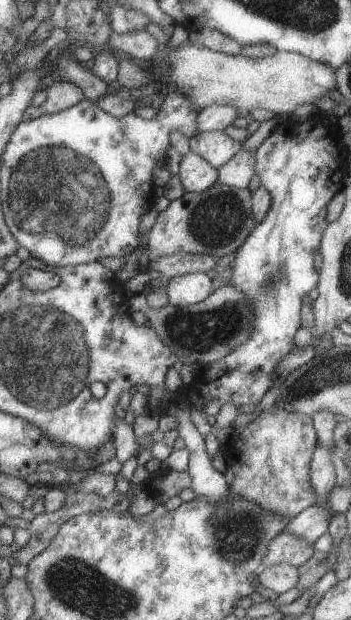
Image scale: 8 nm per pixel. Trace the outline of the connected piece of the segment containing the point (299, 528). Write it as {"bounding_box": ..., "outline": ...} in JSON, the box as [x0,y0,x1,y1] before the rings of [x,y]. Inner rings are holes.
{"bounding_box":[285,504,333,545],"outline":[[[315,504],[294,516],[293,521],[285,527],[285,532],[297,535],[313,545],[327,531],[331,517],[333,514],[329,513],[325,507]]]}

